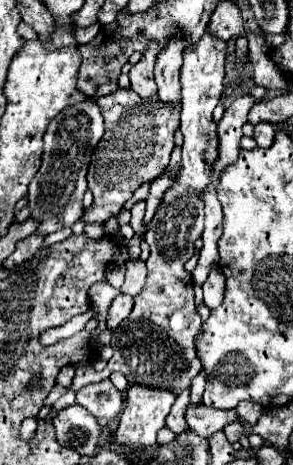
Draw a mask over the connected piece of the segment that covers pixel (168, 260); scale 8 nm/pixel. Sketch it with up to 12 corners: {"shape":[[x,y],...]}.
{"shape":[[165,191],[145,233],[147,281],[105,375],[179,395],[201,371],[183,265],[203,199]]}

